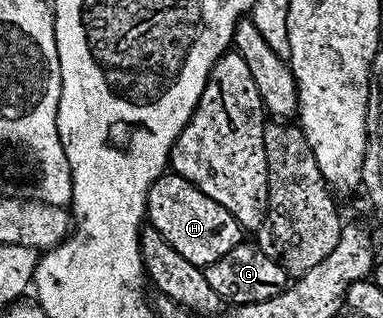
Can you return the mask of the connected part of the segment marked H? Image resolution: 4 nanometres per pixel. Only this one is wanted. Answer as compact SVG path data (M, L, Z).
M173 171L163 173L152 183L146 200L146 215L153 229L160 231L160 235L164 235L188 263L199 267L216 263L220 255L228 255L232 247L244 241L242 226L227 209Z

